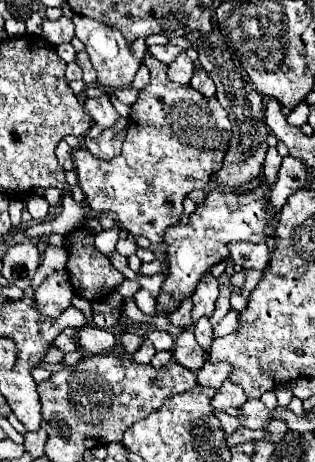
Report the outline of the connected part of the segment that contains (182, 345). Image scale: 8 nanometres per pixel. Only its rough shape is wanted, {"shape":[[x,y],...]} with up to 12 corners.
{"shape":[[190,328],[174,344],[174,358],[198,372],[206,362],[204,348]]}

